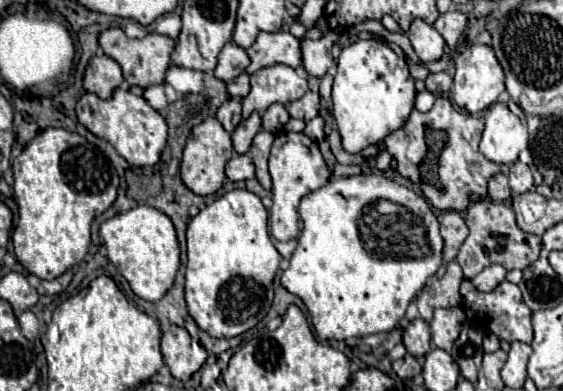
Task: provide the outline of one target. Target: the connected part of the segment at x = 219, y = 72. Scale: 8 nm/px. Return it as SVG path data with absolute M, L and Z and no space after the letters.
M226 43L218 55L218 65L214 69L214 77L228 83L228 81L236 79L240 73L244 73L248 63L250 63L248 55L242 47L238 47L236 43Z

